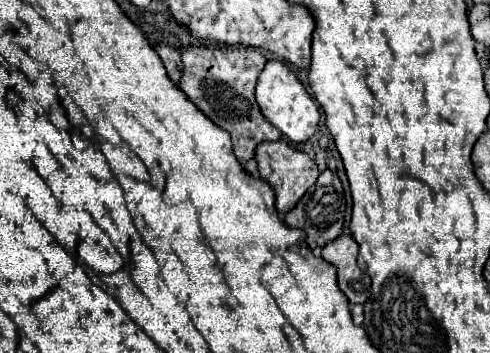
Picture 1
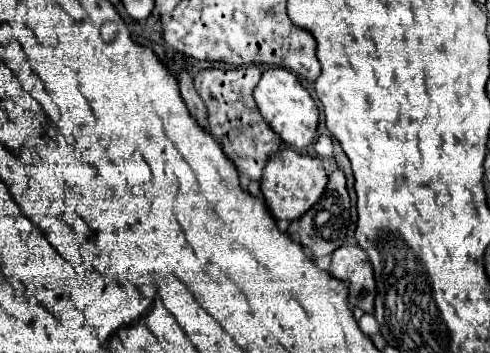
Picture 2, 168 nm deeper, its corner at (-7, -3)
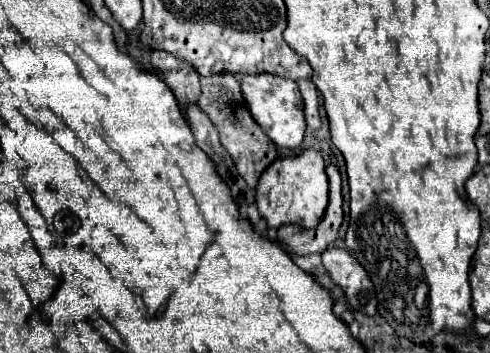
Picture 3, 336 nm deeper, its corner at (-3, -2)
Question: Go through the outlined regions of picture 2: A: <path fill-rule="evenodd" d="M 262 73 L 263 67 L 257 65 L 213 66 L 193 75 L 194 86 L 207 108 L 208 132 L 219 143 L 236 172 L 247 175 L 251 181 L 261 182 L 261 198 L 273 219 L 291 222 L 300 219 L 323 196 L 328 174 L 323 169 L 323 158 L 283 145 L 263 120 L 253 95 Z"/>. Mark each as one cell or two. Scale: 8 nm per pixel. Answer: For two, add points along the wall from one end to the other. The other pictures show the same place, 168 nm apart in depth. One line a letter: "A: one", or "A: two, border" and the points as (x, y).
A: two, border (283, 145), (267, 159), (266, 165), (262, 169), (260, 180)

